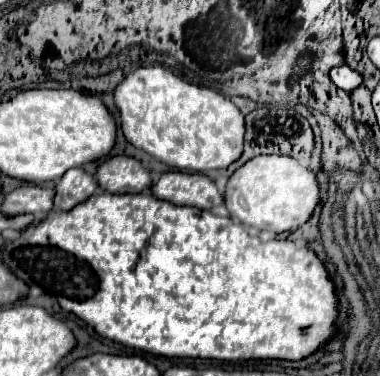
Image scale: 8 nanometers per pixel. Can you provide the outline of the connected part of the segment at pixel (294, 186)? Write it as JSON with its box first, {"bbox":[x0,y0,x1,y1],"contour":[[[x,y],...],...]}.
{"bbox":[224,156,320,232],"contour":[[[256,156],[230,176],[224,202],[230,216],[244,226],[286,232],[300,228],[312,218],[314,208],[320,202],[320,184],[316,180],[316,172],[302,166],[294,158]]]}

